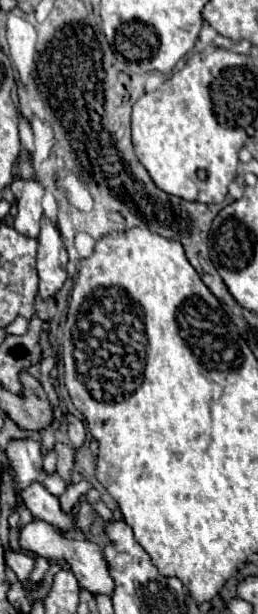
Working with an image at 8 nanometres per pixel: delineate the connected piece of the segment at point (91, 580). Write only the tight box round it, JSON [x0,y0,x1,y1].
[21,521,115,597]

